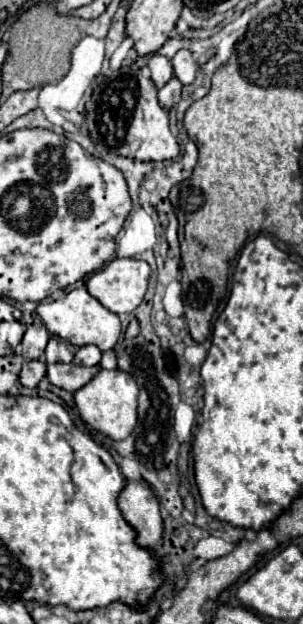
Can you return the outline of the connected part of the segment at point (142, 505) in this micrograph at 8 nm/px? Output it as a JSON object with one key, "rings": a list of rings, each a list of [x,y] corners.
{"rings":[[[126,482],[118,506],[126,522],[136,530],[136,544],[152,550],[162,538],[162,514],[154,490],[138,482]]]}

